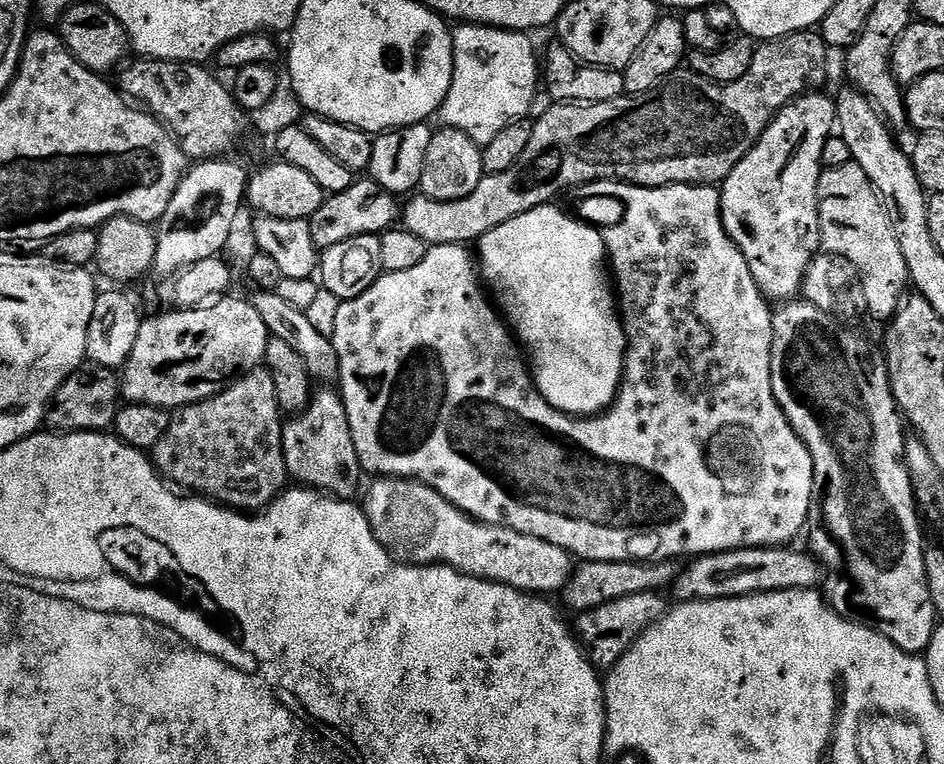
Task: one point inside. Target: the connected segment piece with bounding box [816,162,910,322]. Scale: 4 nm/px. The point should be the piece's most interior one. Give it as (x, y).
(854, 223)

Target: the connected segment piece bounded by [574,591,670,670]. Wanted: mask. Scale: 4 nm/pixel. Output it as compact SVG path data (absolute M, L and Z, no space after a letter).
M659 591L634 594L630 598L618 598L614 602L606 602L606 606L598 606L594 610L579 613L575 617L574 635L580 647L584 649L584 655L591 660L593 668L611 670L626 655L635 640L650 625L664 617L670 604L661 596Z

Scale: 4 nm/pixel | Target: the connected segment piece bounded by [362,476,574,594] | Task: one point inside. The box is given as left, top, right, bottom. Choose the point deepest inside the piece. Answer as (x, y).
(414, 523)

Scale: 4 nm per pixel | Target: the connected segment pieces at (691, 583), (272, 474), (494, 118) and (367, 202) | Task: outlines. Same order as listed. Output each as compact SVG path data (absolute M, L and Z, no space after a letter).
M781 546L779 548L732 548L729 552L711 552L708 556L695 557L691 562L679 569L674 581L676 600L737 600L740 596L757 596L767 592L782 590L798 590L799 588L815 589L822 580L822 565L815 555L795 552L795 547Z
M261 366L252 372L245 372L243 376L231 381L217 396L210 400L199 400L196 404L185 404L172 416L170 426L162 438L158 438L156 447L152 450L152 460L154 467L161 477L169 485L177 489L185 488L186 491L197 492L197 497L207 498L221 506L227 506L233 510L239 510L245 514L256 514L276 501L277 496L281 495L289 487L290 477L286 458L284 457L284 424L282 423L282 413L280 404L276 401L276 391L274 390L274 375L271 371L267 372L267 367Z
M471 22L461 23L457 28L460 29L452 32L454 74L450 82L450 90L442 102L438 116L439 119L444 119L443 127L462 130L462 134L470 137L475 144L483 146L494 142L494 138L502 134L506 126L510 126L532 112L532 101L538 95L538 56L536 60L531 35L506 28L490 28Z
M371 178L357 179L346 190L331 193L322 202L316 213L307 219L310 238L314 238L317 249L338 246L346 238L387 232L398 220L398 200L391 192L378 186Z

